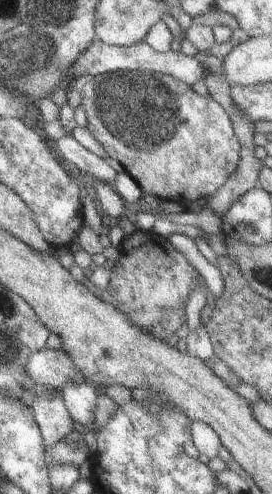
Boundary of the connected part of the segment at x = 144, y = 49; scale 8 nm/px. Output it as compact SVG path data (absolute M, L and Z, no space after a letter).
M94 40L76 61L73 61L71 65L70 78L75 78L79 82L82 82L94 75L101 75L107 72L117 71L141 71L141 72L157 72L163 75L171 75L171 77L177 79L177 81L183 81L188 86L202 81L206 76L207 69L205 65L195 59L194 56L186 56L178 51L171 49L165 52L153 51L149 45L143 41L139 43L133 43L133 45L119 46L119 45L107 45L101 43L101 41Z

